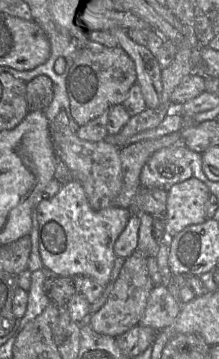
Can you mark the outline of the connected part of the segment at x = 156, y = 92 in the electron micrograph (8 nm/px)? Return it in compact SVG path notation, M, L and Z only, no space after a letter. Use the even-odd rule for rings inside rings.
M117 27L115 36L118 38L118 46L122 48L134 61L137 83L140 86L146 106L155 109L160 104L162 93L162 68L157 58L147 48L133 41L127 29Z

